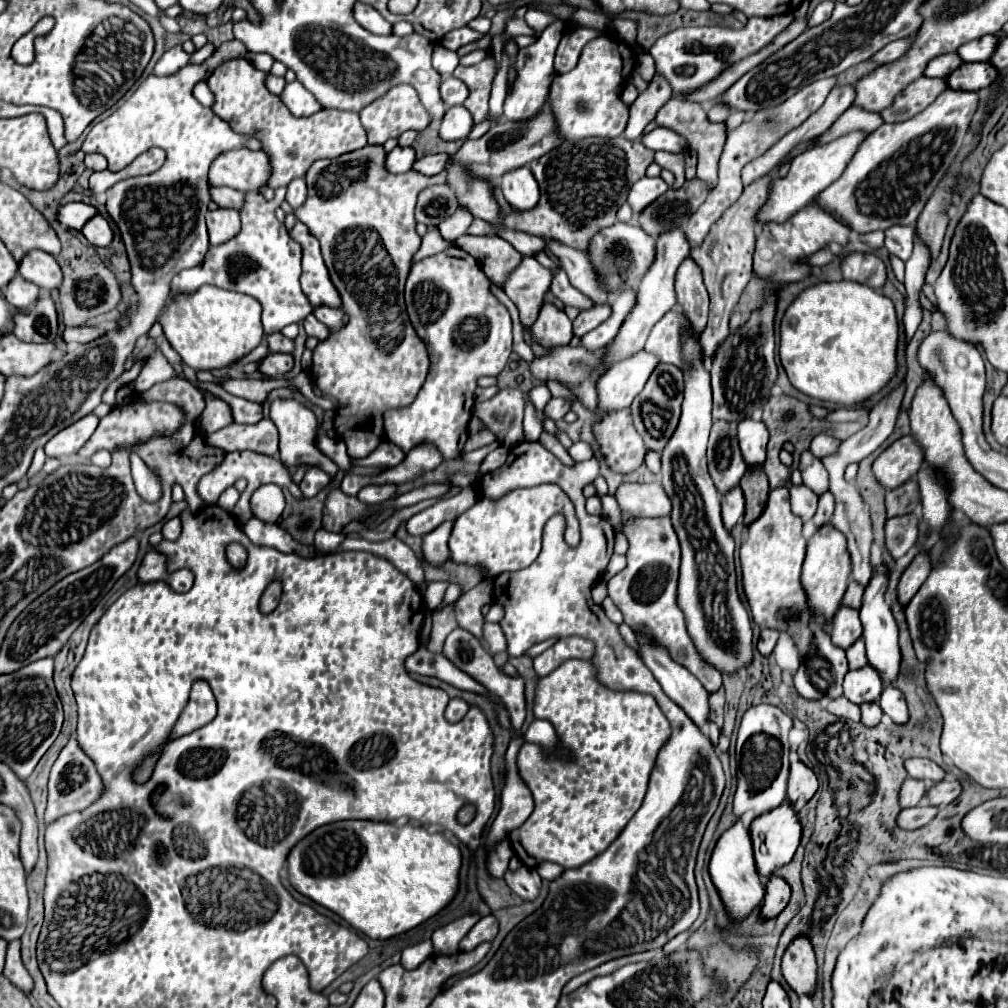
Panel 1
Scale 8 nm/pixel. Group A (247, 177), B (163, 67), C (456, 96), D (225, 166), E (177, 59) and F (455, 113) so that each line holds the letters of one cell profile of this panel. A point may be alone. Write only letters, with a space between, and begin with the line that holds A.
A D
B E
C
F

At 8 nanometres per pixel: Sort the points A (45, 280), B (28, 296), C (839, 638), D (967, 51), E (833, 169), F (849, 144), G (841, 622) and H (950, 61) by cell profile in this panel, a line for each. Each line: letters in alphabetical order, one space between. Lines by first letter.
A
B
C G
D
E F
H

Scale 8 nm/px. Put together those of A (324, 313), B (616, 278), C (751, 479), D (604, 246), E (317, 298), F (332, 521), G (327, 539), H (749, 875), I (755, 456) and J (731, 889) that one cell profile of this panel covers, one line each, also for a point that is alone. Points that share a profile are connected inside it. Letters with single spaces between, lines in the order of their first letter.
A
B D
C
E
F
G
H J
I

